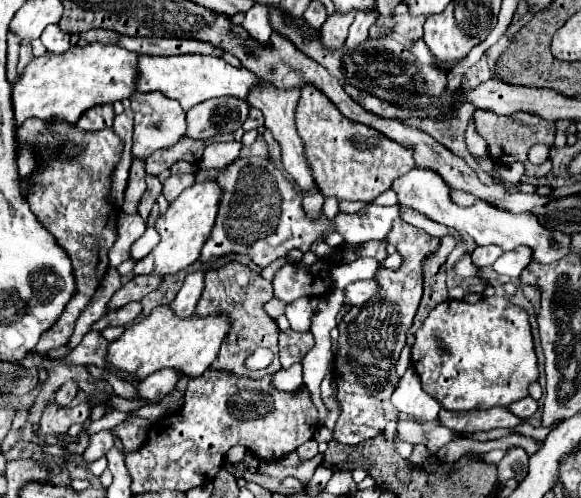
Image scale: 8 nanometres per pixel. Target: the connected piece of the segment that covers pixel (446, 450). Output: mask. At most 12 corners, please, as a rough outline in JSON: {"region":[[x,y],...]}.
{"region":[[506,435],[485,442],[459,438],[437,453],[443,463],[454,463],[468,453],[488,453],[524,447],[528,455],[538,451],[532,437]]}

